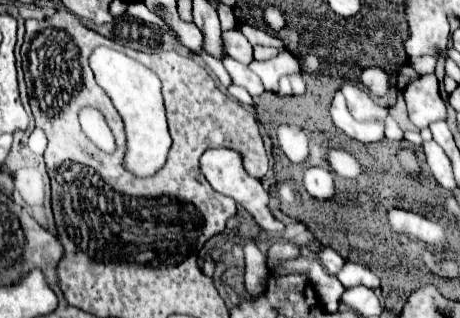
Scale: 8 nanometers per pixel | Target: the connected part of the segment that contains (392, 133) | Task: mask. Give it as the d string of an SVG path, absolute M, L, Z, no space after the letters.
M388 115L385 121L386 126L386 137L388 139L394 139L394 141L402 141L402 137L404 137L404 131L398 127L398 123L394 121L394 117L392 115Z

